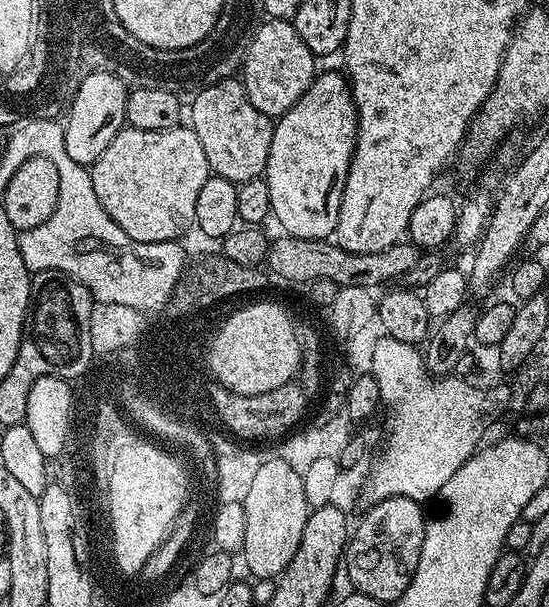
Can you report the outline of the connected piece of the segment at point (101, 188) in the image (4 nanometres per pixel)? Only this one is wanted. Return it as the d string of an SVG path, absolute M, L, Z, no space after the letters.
M180 124L168 130L158 130L157 132L124 128L119 131L117 136L113 136L109 148L105 148L105 152L101 152L101 156L90 167L90 171L91 179L93 180L93 192L97 192L97 200L101 200L105 212L109 212L112 220L127 233L127 237L132 238L137 244L167 244L172 240L178 239L175 237L187 225L190 227L194 223L197 195L201 192L201 184L205 184L205 180L212 177L211 166L205 160L205 148L201 148L201 140L197 140L197 132L192 130L190 125L187 124Z

